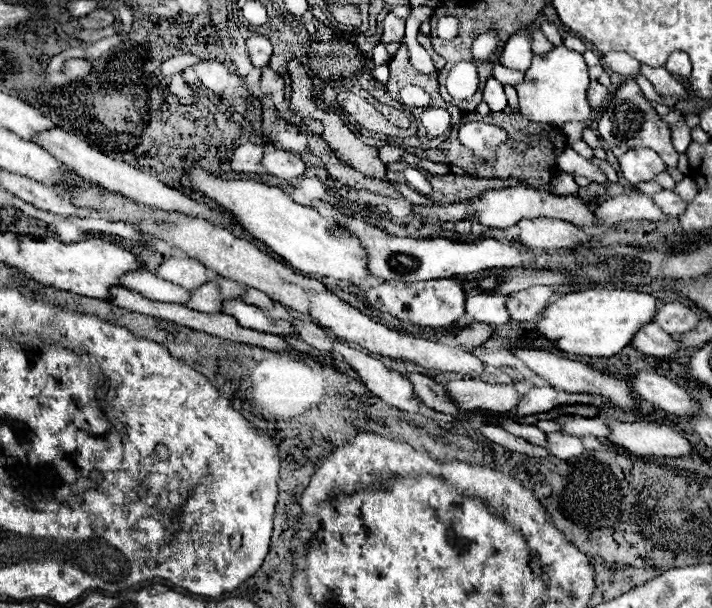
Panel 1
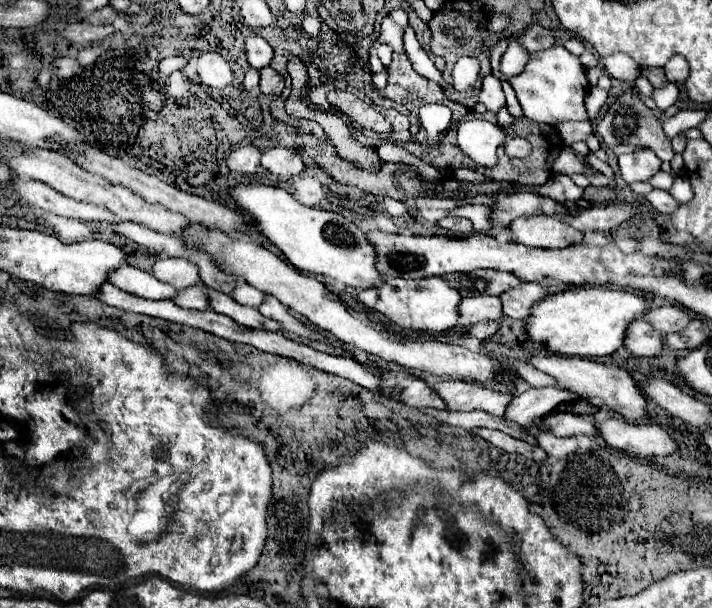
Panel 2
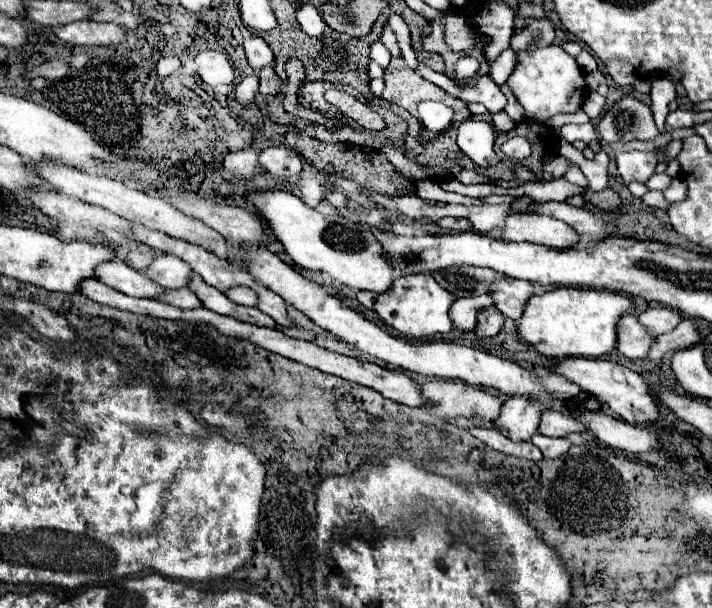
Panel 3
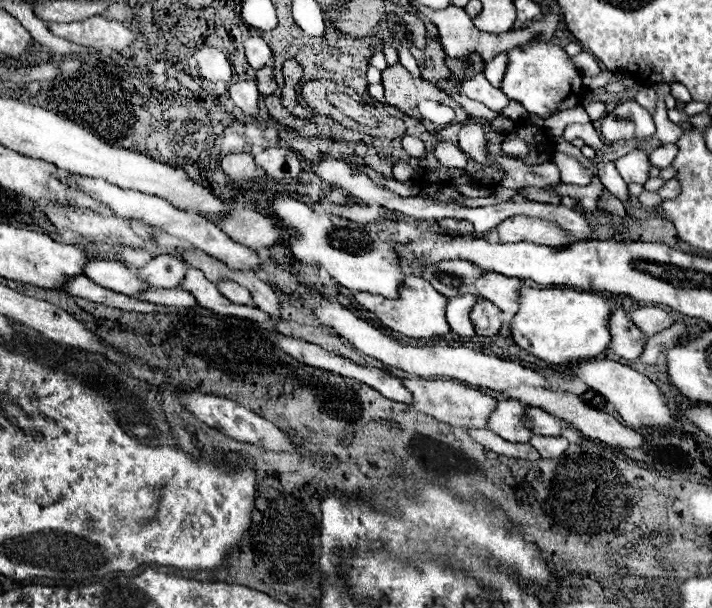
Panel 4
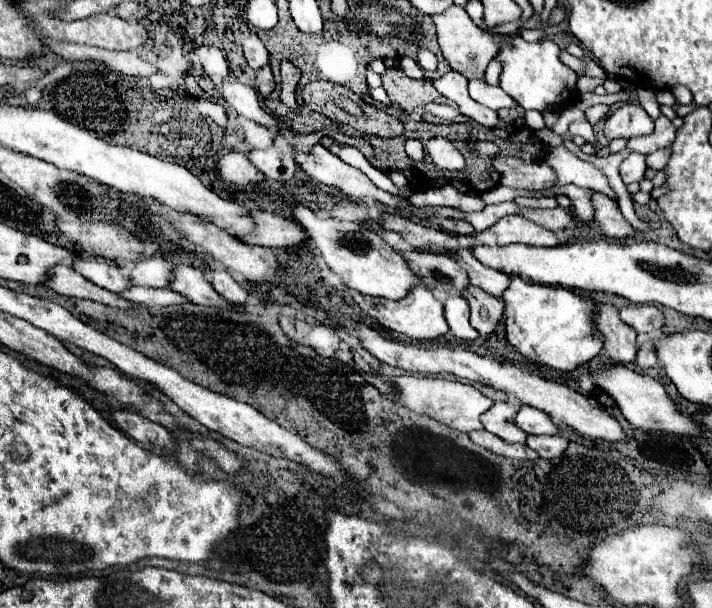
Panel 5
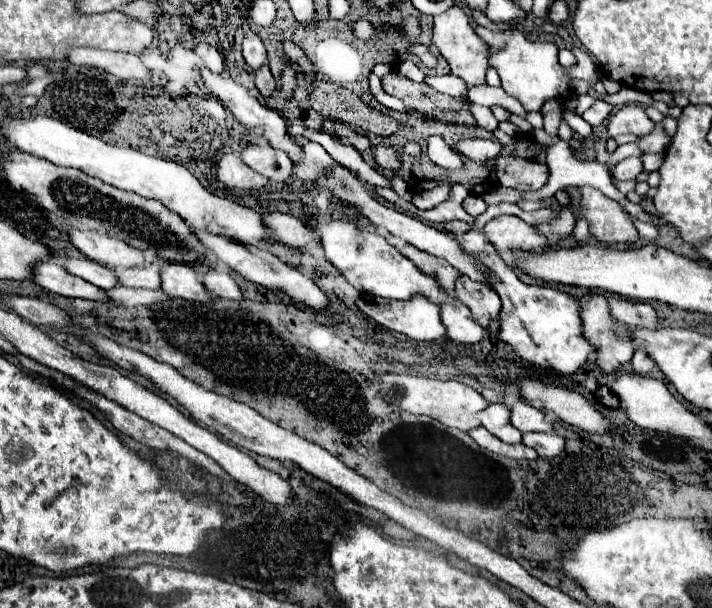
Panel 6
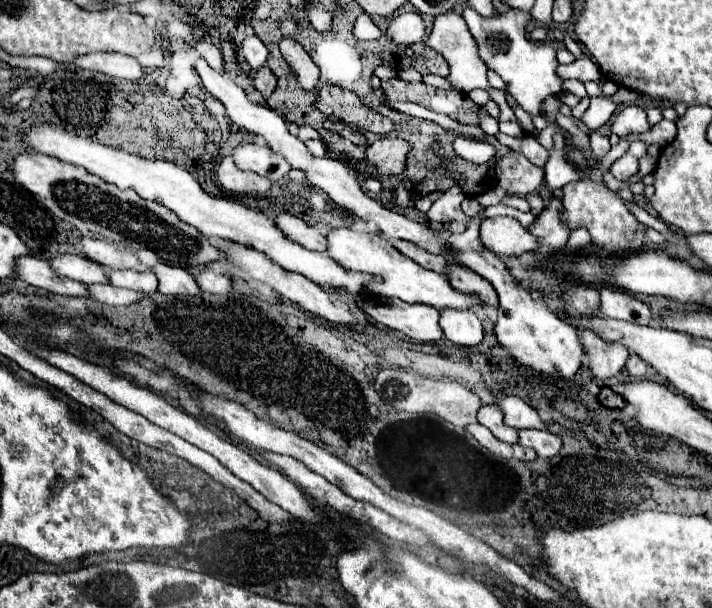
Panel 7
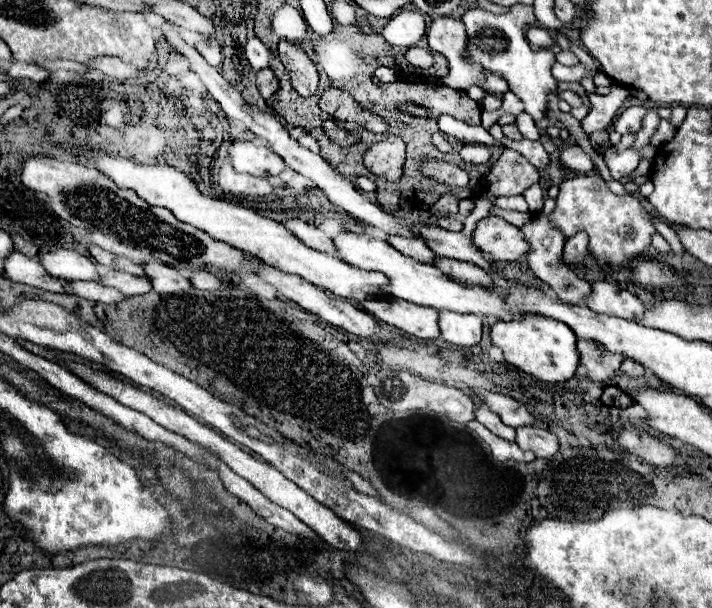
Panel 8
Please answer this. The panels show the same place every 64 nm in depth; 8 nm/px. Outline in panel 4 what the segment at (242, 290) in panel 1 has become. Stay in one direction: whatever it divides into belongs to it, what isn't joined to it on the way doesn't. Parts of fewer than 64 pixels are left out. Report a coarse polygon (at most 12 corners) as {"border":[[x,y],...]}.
{"border":[[180,288],[150,290],[140,300],[176,308],[196,308],[194,296]]}

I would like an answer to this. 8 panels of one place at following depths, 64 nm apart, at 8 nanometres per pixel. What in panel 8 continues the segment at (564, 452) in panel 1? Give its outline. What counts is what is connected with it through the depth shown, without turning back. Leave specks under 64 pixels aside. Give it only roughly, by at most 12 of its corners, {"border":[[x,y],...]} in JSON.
{"border":[[538,426],[516,428],[516,444],[538,458],[558,452],[556,434]]}

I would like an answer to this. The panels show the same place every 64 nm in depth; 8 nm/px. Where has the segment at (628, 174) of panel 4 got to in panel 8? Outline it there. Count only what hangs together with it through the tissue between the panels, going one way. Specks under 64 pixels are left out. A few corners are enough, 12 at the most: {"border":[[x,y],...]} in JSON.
{"border":[[654,146],[614,154],[602,152],[612,178],[622,180],[636,170],[642,158],[654,158]]}

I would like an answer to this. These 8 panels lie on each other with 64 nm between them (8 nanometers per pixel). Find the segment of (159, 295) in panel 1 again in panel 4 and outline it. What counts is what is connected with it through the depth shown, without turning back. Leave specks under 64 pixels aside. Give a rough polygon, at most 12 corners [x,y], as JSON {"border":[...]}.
{"border":[[118,260],[86,264],[96,284],[126,296],[150,288]]}

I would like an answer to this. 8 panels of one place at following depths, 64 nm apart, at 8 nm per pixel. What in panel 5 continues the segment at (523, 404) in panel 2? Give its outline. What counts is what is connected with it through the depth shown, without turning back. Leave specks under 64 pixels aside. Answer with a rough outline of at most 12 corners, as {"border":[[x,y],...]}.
{"border":[[496,402],[482,414],[488,432],[510,444],[526,442],[514,422],[518,404]]}

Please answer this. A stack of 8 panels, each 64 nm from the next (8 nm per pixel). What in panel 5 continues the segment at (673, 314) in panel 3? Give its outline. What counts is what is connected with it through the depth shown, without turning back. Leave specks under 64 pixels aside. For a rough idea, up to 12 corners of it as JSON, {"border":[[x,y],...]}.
{"border":[[632,304],[620,316],[636,332],[656,334],[664,314],[654,306]]}

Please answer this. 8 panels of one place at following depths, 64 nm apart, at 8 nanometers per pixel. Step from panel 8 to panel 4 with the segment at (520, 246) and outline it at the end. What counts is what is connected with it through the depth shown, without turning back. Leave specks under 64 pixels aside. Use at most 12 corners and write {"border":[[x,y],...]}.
{"border":[[510,216],[498,224],[500,242],[568,246],[556,222]]}

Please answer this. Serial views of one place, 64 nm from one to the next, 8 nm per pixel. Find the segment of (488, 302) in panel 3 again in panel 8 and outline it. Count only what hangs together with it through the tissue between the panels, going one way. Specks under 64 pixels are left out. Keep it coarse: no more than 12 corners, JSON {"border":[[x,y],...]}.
{"border":[[440,312],[442,338],[476,346],[482,320],[474,314]]}

